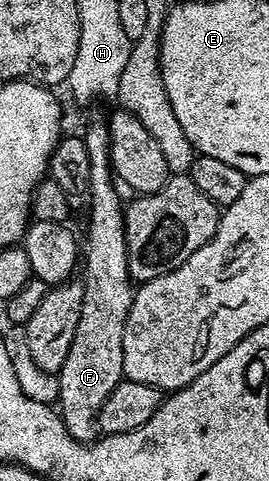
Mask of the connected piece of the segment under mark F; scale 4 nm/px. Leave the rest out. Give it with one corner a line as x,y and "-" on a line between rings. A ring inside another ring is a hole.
109,122
88,124
84,138
90,162
90,225
86,239
84,235
84,262
80,267
84,297
72,349
68,349
68,357
64,357
64,365
56,373
59,383
56,407
72,438
88,443
99,438
98,411
124,378
124,325
132,309
136,284
128,269
124,199
122,203
114,188
116,176
110,165

